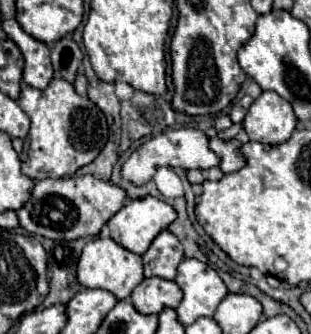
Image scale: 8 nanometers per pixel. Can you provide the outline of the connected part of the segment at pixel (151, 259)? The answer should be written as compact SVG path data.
M162 230L150 248L144 252L144 276L160 276L164 280L174 280L176 268L184 258L184 248L180 246L180 240L168 232Z

